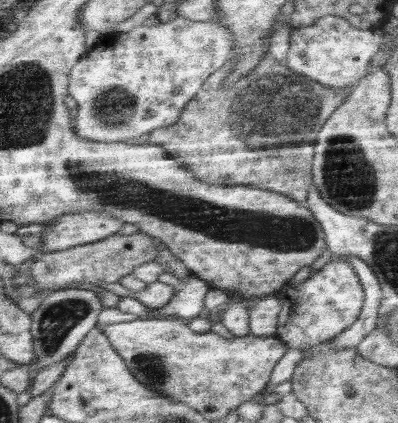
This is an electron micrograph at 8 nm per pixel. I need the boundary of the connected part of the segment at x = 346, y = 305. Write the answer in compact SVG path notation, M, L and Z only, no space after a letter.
M333 258L319 271L312 271L304 282L299 285L288 282L270 298L277 299L281 306L274 335L289 349L299 350L331 340L357 322L365 305L366 293L353 265L347 259Z

